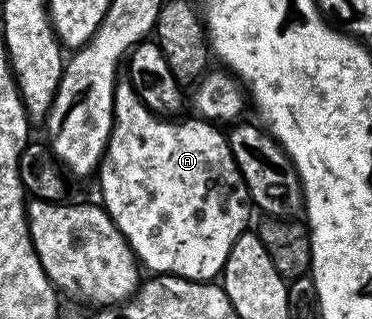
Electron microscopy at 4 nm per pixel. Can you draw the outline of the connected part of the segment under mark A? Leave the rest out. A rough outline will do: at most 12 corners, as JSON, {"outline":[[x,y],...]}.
{"outline":[[125,81],[101,199],[149,273],[213,281],[250,226],[228,138]]}

